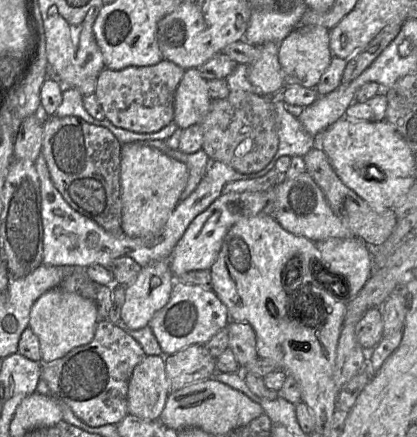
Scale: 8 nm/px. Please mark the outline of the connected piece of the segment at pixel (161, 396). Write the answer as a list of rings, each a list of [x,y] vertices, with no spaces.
[[[147,355],[135,367],[128,387],[128,413],[158,421],[169,395],[165,356]]]

